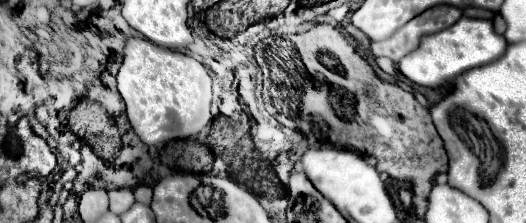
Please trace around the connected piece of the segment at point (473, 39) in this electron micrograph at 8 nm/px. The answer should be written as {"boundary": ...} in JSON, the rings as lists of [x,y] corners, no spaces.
{"boundary":[[[462,16],[454,26],[424,36],[424,40],[420,40],[420,46],[398,62],[398,70],[418,86],[440,88],[454,76],[470,68],[478,68],[490,64],[492,60],[498,60],[504,54],[504,50],[506,50],[506,40],[504,36],[498,36],[494,32],[494,24],[490,20],[474,20]]]}

